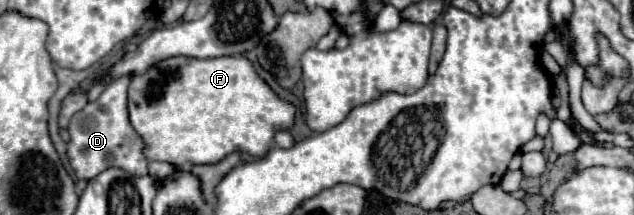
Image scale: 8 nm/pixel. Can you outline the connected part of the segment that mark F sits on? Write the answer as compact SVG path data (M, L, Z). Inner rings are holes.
M178 55L152 65L142 75L132 77L128 89L128 111L132 125L140 131L140 135L144 135L144 143L148 143L148 151L144 151L148 159L182 167L188 163L212 165L234 151L244 151L258 159L266 157L274 143L274 135L294 127L296 105L280 99L246 57L194 59Z

